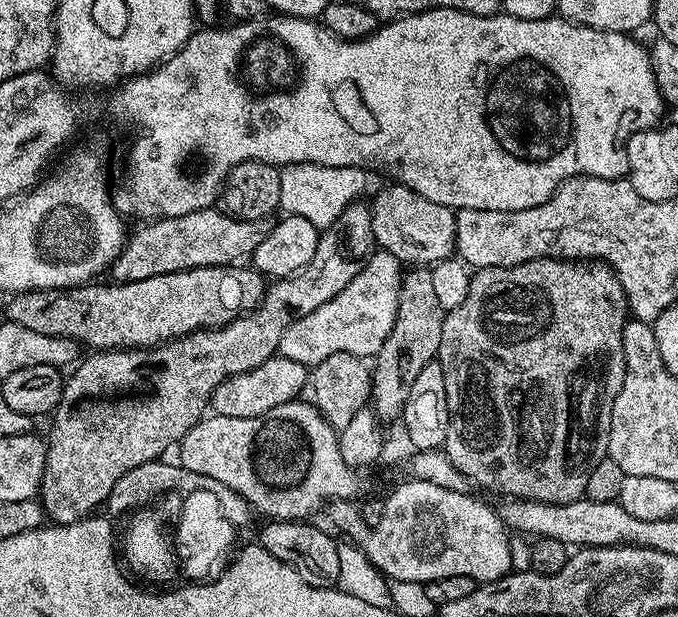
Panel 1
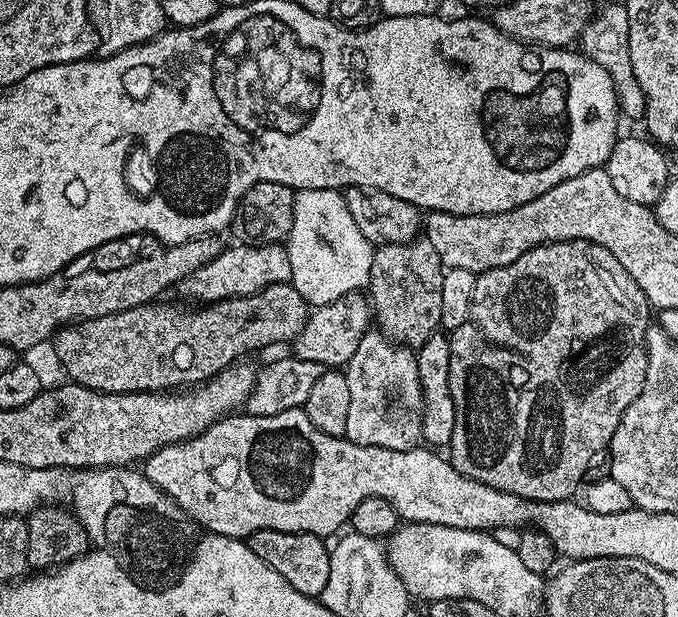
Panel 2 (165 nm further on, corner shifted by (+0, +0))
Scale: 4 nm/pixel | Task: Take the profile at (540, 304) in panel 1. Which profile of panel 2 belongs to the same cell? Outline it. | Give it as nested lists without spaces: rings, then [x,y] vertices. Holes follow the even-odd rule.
[[[563,240],[562,242],[554,242],[553,244],[537,244],[535,248],[526,250],[526,254],[522,254],[522,258],[514,258],[514,262],[510,262],[506,266],[498,266],[497,268],[491,268],[490,270],[479,273],[476,277],[476,285],[474,286],[474,298],[470,302],[468,320],[462,322],[462,326],[454,329],[450,334],[452,341],[452,345],[450,346],[450,398],[454,398],[454,438],[450,445],[450,451],[452,451],[450,453],[450,459],[452,464],[463,476],[474,478],[486,486],[494,486],[494,490],[506,490],[506,494],[518,494],[527,500],[554,502],[555,500],[567,500],[575,497],[578,489],[584,484],[583,475],[586,474],[587,468],[601,455],[599,452],[603,448],[605,451],[611,445],[614,438],[614,430],[618,430],[620,416],[626,414],[630,402],[634,402],[634,398],[638,398],[638,394],[642,394],[642,382],[646,382],[644,335],[650,326],[648,312],[650,313],[650,305],[644,296],[644,291],[638,286],[638,282],[634,282],[634,278],[630,278],[630,274],[626,274],[626,270],[622,270],[622,262],[618,262],[618,258],[614,258],[614,254],[610,254],[610,250],[606,250],[589,240]]]

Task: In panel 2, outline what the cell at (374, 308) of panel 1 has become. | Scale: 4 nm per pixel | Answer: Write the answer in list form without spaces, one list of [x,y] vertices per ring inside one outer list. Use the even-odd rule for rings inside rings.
[[[351,292],[349,296],[319,305],[315,310],[309,311],[306,326],[302,326],[295,340],[291,341],[290,348],[298,360],[314,362],[325,369],[336,370],[347,365],[350,358],[354,358],[354,350],[358,350],[358,342],[362,342],[362,338],[369,330],[369,301],[360,292]]]

